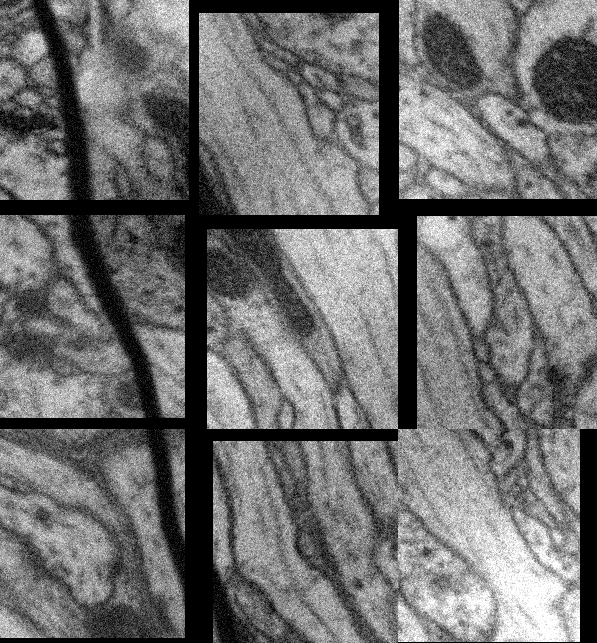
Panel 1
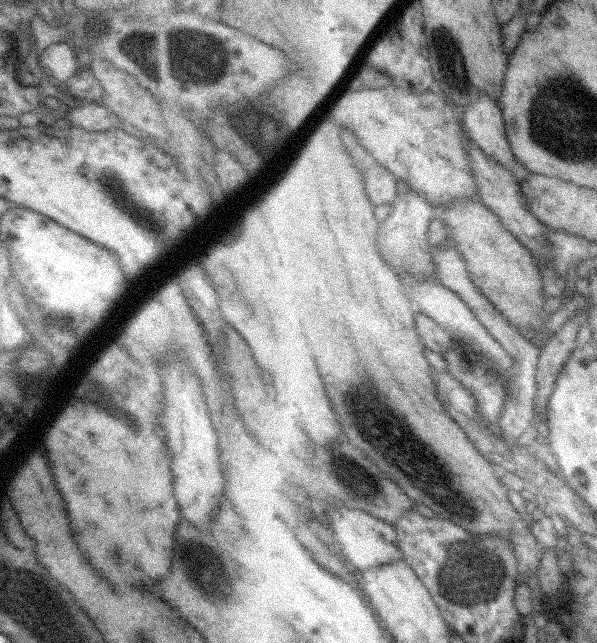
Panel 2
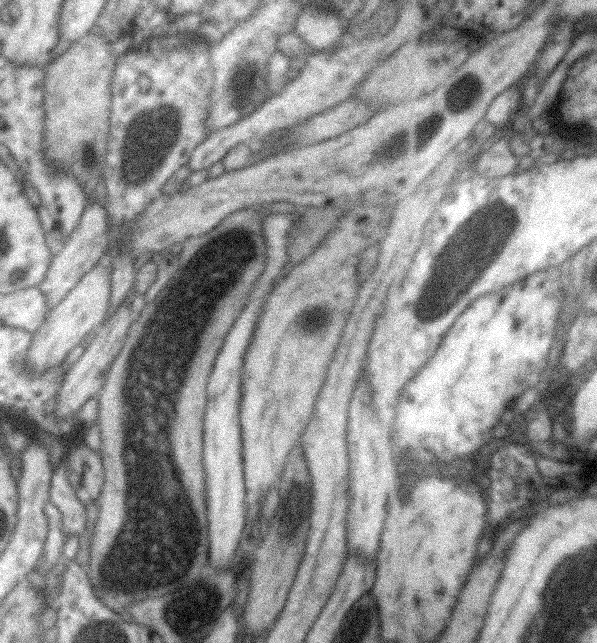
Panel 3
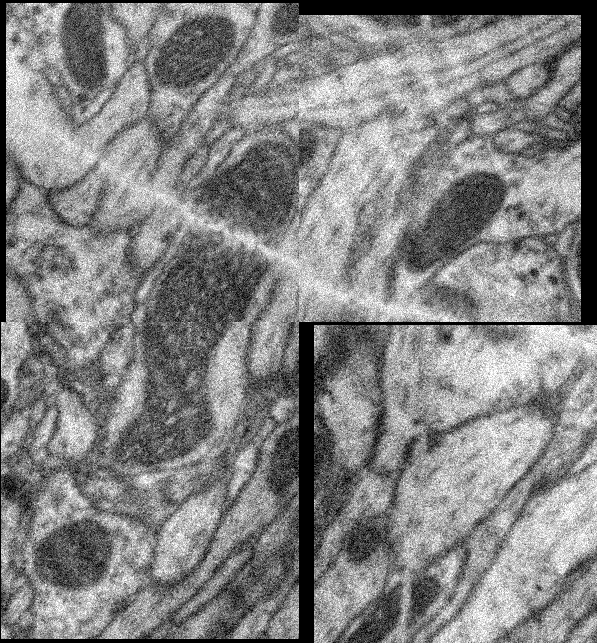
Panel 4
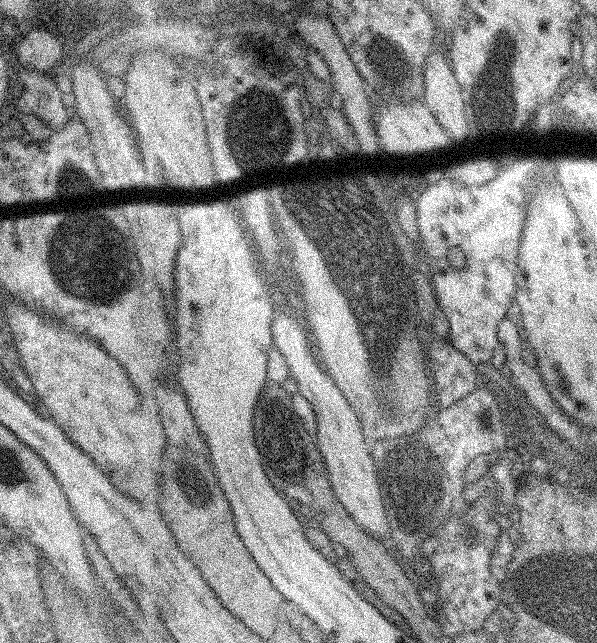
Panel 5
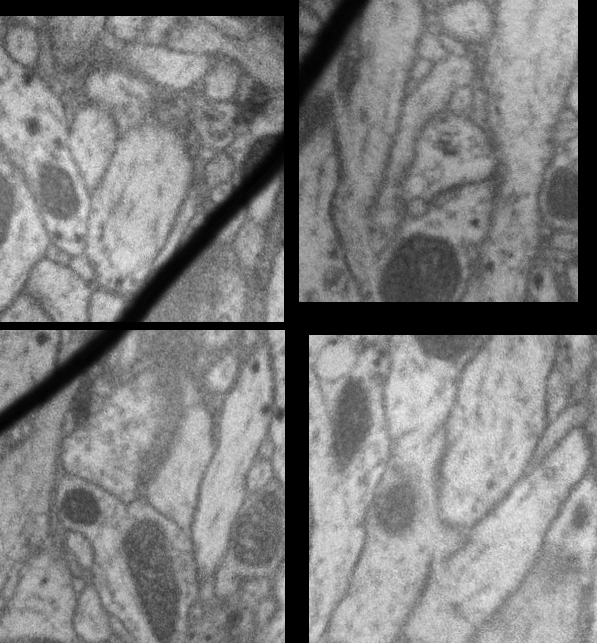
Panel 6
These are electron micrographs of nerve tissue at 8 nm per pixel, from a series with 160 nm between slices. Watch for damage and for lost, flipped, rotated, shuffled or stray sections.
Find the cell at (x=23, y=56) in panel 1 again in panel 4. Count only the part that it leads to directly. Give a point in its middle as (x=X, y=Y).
(x=530, y=81)

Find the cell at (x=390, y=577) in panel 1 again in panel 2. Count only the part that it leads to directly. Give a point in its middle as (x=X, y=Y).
(x=363, y=541)

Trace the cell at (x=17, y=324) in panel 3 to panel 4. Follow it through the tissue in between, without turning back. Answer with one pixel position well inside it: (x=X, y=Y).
(x=78, y=204)

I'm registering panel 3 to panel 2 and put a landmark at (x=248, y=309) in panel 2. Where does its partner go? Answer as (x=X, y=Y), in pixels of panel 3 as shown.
(x=283, y=411)

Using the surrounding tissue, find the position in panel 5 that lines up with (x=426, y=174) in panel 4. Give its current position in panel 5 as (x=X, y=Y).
(x=121, y=159)

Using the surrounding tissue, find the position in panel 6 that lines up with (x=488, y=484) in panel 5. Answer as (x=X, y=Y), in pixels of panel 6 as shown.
(x=82, y=567)

